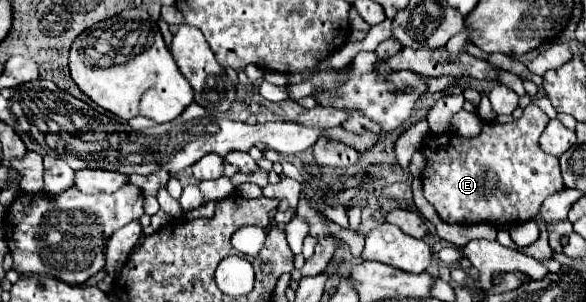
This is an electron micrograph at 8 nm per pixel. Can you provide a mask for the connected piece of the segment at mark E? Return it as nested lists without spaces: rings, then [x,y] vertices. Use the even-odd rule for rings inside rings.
[[[530,104],[520,120],[512,124],[484,124],[482,134],[464,140],[452,132],[428,136],[422,144],[426,168],[422,172],[424,196],[448,224],[492,224],[516,226],[532,220],[540,204],[564,188],[558,158],[546,154],[538,138],[548,116]]]

